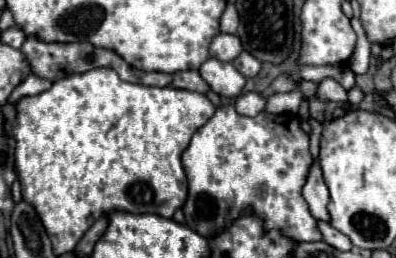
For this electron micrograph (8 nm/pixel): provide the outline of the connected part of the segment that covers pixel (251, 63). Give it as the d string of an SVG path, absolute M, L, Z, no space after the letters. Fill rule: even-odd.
M241 52L239 58L233 60L233 66L247 78L251 76L257 76L257 72L261 70L261 62L257 58L253 58L249 52Z

